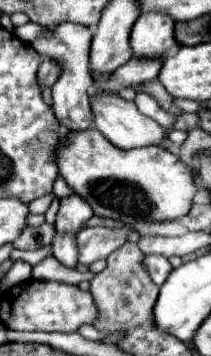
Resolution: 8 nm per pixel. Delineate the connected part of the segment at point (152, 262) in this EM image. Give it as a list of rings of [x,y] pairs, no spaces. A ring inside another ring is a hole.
[[[147,256],[145,264],[147,264],[147,270],[149,270],[149,276],[153,278],[153,282],[157,286],[161,286],[167,280],[167,276],[171,274],[171,270],[173,270],[169,260],[163,258],[163,256]]]

